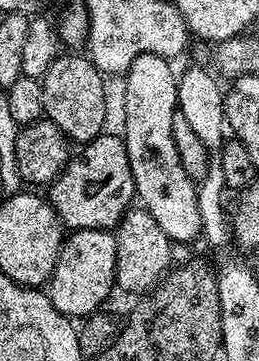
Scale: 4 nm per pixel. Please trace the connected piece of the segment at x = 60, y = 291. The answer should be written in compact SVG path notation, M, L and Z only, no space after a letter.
M83 229L69 231L64 236L61 252L55 261L53 276L47 284L47 294L51 305L59 309L61 315L88 317L100 312L105 298L115 291L116 277L116 237L109 229Z

